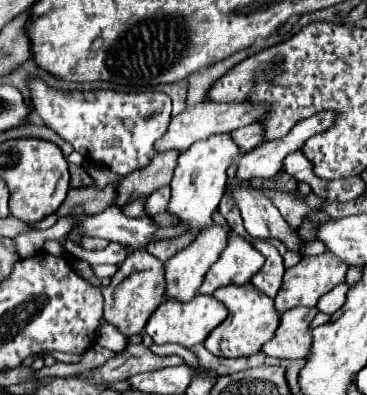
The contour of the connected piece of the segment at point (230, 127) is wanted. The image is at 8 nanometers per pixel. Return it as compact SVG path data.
M199 103L195 107L189 107L185 109L183 113L175 115L169 123L169 129L167 133L161 137L161 141L157 141L157 151L169 151L169 149L175 149L179 153L183 153L185 149L189 149L195 141L201 141L201 139L207 139L211 135L217 135L217 133L231 133L239 127L245 127L245 125L251 125L253 121L257 121L263 113L265 113L265 107L267 105L249 105L249 103Z

